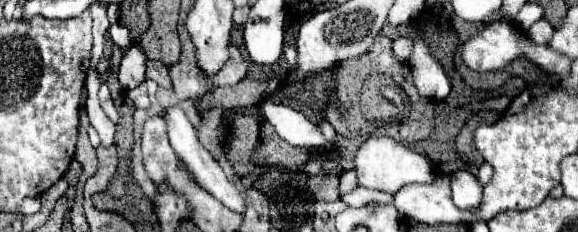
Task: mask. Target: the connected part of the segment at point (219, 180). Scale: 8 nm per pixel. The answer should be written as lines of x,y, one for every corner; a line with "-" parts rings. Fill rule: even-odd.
170,107
166,113
166,121
168,121
168,139
170,139
170,145
174,147
176,155
184,161
188,173
194,177
194,181
206,189
210,195
214,195
220,203
224,203
228,209
236,211
236,213
244,213
244,199
240,197
240,193
236,191
236,187
226,179
222,167
216,163
216,159
204,149
204,145
200,145
200,139
196,137
196,129
190,125
190,121
186,119
184,111
178,109
178,107

